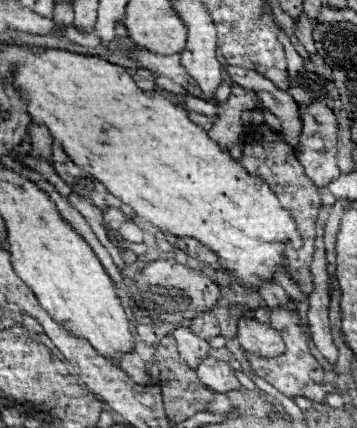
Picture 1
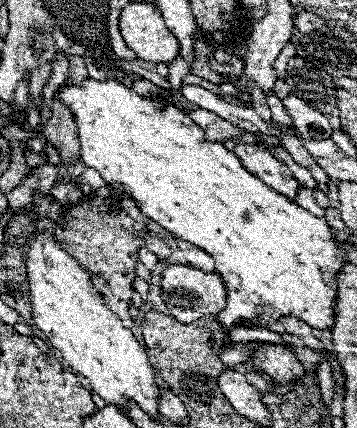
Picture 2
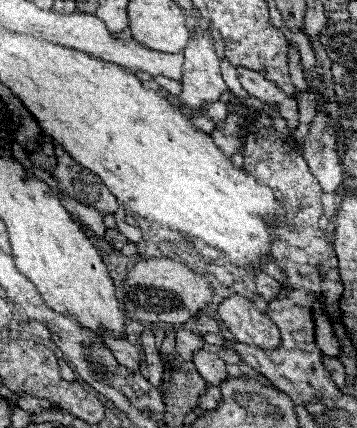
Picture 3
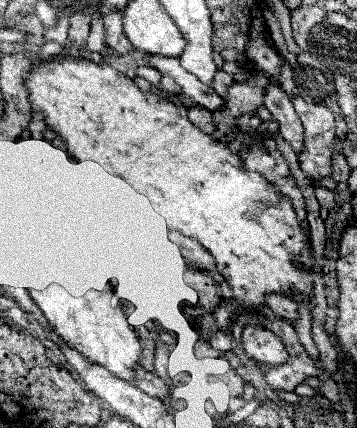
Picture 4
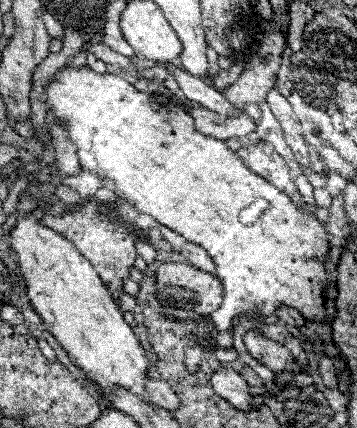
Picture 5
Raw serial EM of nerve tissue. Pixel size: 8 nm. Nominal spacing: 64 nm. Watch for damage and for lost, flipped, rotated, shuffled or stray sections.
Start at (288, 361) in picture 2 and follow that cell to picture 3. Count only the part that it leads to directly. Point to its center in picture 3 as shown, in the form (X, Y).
(250, 327)

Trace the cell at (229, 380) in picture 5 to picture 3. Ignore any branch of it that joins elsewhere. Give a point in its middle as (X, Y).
(211, 368)

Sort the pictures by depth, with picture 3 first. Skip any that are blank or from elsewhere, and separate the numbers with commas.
3, 1, 4, 5, 2

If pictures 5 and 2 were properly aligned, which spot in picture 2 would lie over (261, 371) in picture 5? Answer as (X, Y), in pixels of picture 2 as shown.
(261, 371)

